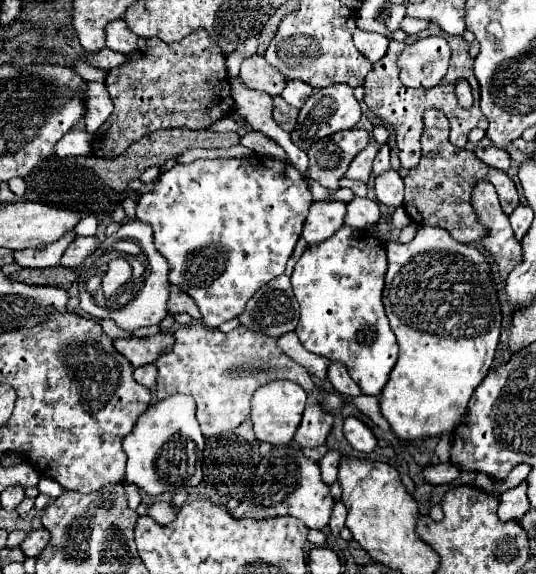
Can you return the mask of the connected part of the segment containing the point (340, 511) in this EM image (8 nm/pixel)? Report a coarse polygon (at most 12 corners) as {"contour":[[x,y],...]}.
{"contour":[[334,504],[330,518],[332,534],[340,534],[346,522],[346,506]]}

